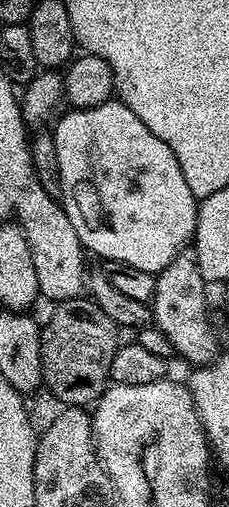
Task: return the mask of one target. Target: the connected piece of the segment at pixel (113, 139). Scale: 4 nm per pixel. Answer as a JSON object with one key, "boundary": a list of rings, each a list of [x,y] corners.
{"boundary":[[[110,100],[86,110],[69,108],[66,111],[61,119],[59,119],[60,117],[56,119],[57,127],[52,127],[51,133],[60,164],[61,193],[59,200],[67,212],[68,219],[75,227],[82,247],[90,255],[99,254],[103,258],[110,258],[111,261],[117,262],[113,264],[120,264],[122,267],[143,268],[143,272],[151,272],[154,276],[159,275],[173,262],[181,250],[186,249],[187,243],[197,233],[199,200],[191,192],[191,188],[187,188],[187,180],[183,176],[183,168],[179,168],[179,160],[175,160],[175,152],[171,152],[169,145],[163,140],[159,140],[159,136],[155,136],[155,132],[151,132],[151,128],[147,128],[147,124],[143,124],[143,120],[139,120],[139,116],[135,116],[135,112],[131,112],[131,108],[127,108],[125,103],[120,100]]]}

